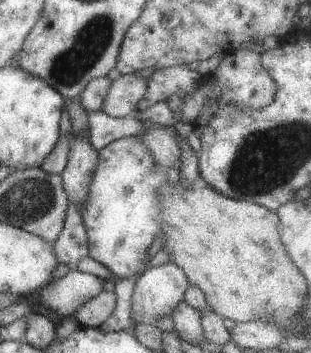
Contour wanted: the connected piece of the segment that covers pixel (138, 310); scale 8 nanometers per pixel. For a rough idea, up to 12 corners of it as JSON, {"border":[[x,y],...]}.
{"border":[[170,261],[137,275],[132,323],[157,326],[184,299],[183,270]]}

